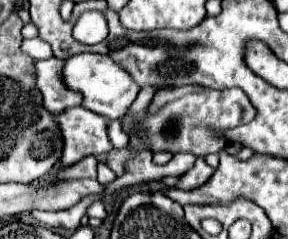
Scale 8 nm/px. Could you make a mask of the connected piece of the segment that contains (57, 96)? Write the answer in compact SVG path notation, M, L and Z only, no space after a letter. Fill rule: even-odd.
M48 58L36 62L36 82L44 96L44 106L52 114L64 112L64 108L80 106L80 92L72 92L64 88L64 80L60 80L60 68L64 68L64 60Z

